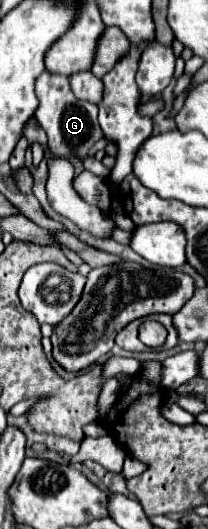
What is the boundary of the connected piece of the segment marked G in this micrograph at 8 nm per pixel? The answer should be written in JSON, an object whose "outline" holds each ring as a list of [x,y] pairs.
{"outline":[[[43,72],[37,78],[37,96],[39,96],[39,108],[35,112],[35,118],[39,126],[47,132],[49,148],[59,156],[83,156],[97,140],[103,138],[101,126],[97,122],[97,106],[85,100],[79,100],[73,96],[69,78],[61,74]]]}

